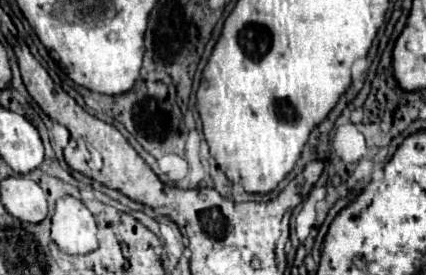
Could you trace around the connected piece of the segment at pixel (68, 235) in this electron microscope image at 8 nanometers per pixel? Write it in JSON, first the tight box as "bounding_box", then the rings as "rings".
{"bounding_box":[52,196,98,256],"rings":[[[72,196],[58,200],[52,216],[52,240],[66,254],[82,256],[94,252],[98,238],[92,212]]]}

